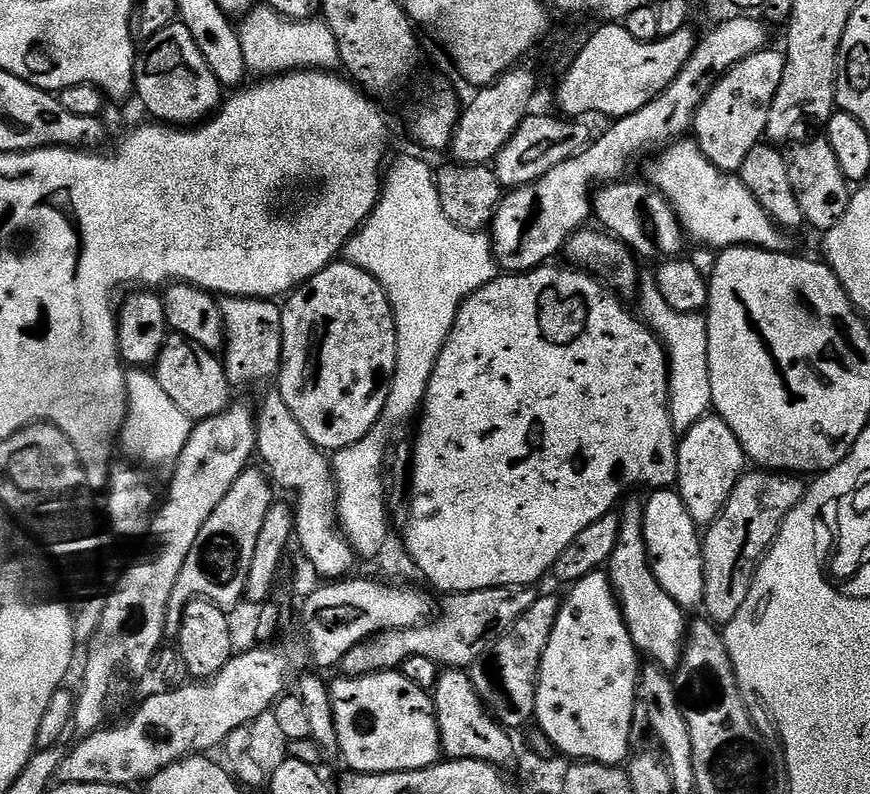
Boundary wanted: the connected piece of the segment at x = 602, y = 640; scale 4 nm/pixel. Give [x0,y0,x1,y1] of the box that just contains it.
[535,575,642,766]

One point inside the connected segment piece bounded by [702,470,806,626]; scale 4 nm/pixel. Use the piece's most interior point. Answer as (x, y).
(734, 544)

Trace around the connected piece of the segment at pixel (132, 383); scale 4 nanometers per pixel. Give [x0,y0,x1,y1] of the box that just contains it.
[118,368,194,468]

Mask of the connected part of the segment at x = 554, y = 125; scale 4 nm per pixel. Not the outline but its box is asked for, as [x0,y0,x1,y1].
[494,114,594,189]

